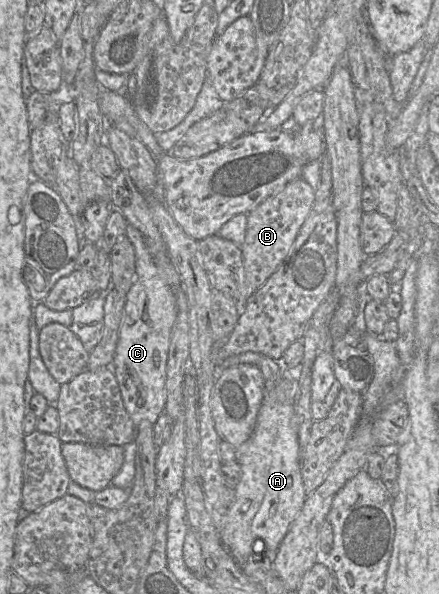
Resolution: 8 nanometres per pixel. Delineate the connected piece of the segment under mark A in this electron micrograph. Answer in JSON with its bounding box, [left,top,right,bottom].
[220,368,307,565]

